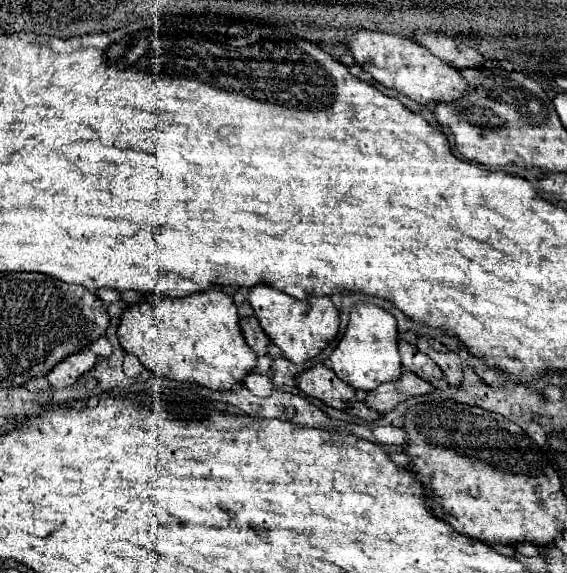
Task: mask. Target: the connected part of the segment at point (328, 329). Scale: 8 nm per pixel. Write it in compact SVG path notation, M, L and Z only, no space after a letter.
M258 285L250 289L248 303L252 305L260 327L270 337L270 341L278 345L282 355L296 365L314 359L322 349L328 347L332 339L336 339L340 329L338 311L330 297L310 297L304 301L296 301L294 297L288 297L286 293L280 293L268 285Z

